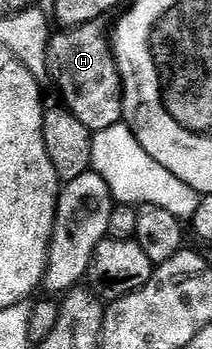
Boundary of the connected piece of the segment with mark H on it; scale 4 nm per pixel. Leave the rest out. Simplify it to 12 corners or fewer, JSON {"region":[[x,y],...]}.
{"region":[[100,19],[49,41],[63,106],[92,132],[122,122],[123,88]]}

